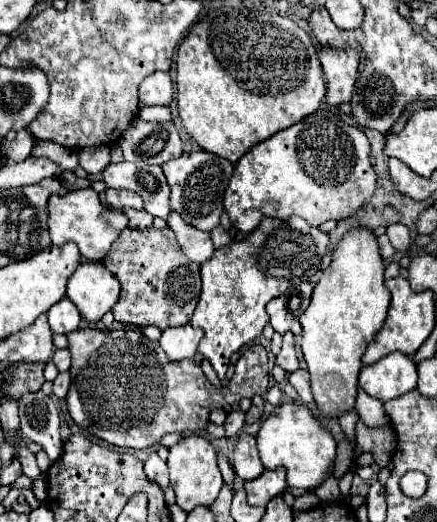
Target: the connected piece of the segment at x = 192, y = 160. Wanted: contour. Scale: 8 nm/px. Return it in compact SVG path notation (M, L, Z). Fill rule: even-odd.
M192 151L192 153L182 153L178 159L164 163L162 169L170 185L172 211L178 211L186 223L202 231L212 231L220 221L220 213L224 211L222 209L224 189L234 171L234 165L218 155L206 151Z

